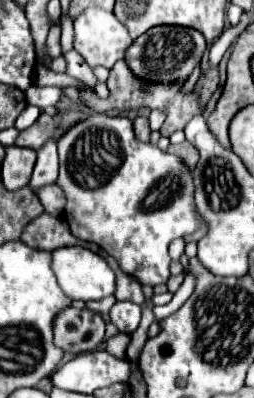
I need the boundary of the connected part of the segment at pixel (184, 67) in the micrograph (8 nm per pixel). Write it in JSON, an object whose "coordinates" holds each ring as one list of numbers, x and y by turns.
{"coordinates":[[155,26,141,34,131,48,127,50,125,60,129,62,129,68,135,76,139,76,145,82,153,84,175,84,175,82,185,82,197,64,201,62,201,56,207,48,207,42,201,32,193,28,183,28,183,26]]}

